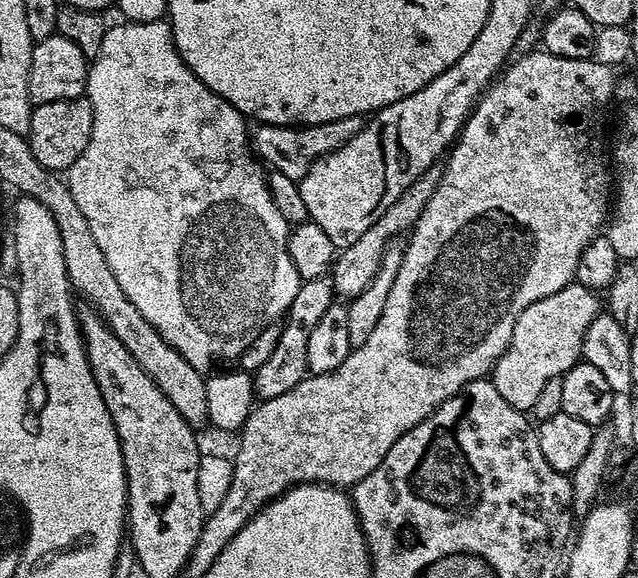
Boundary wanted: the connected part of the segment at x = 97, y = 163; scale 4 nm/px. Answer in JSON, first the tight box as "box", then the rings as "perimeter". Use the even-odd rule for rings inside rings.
{"box":[65,19,301,367],"perimeter":[[[163,19],[149,21],[148,23],[119,21],[116,27],[115,24],[108,26],[107,32],[105,33],[105,41],[101,41],[101,53],[99,54],[99,58],[90,64],[87,73],[87,90],[85,97],[93,105],[93,133],[89,133],[89,145],[85,145],[85,153],[81,153],[81,157],[77,157],[77,161],[73,161],[73,165],[66,171],[65,182],[69,193],[73,193],[73,201],[77,201],[77,209],[81,209],[81,214],[85,217],[85,221],[89,221],[89,233],[93,233],[93,237],[96,239],[101,253],[105,253],[105,261],[109,265],[109,269],[113,269],[113,277],[117,277],[117,285],[121,285],[121,290],[125,293],[125,297],[137,307],[137,313],[141,313],[141,317],[145,317],[145,321],[149,321],[149,325],[161,335],[169,346],[173,349],[177,349],[177,353],[181,353],[181,357],[185,357],[185,361],[189,361],[189,365],[193,365],[194,367],[200,366],[199,347],[203,351],[211,350],[211,355],[215,359],[227,358],[234,360],[243,352],[243,348],[250,345],[253,340],[259,336],[261,329],[265,329],[271,323],[276,322],[280,317],[286,316],[293,297],[297,297],[299,284],[301,282],[300,272],[295,268],[293,261],[290,259],[290,251],[287,248],[289,224],[285,221],[285,217],[281,217],[281,212],[278,211],[277,205],[273,205],[271,194],[267,188],[267,175],[265,174],[264,168],[257,162],[256,156],[249,146],[249,127],[247,131],[247,126],[249,126],[248,120],[236,107],[229,105],[229,101],[225,101],[225,97],[213,93],[213,89],[206,87],[193,73],[193,69],[189,69],[185,65],[185,61],[179,56],[175,48],[170,22],[164,21]]]}

